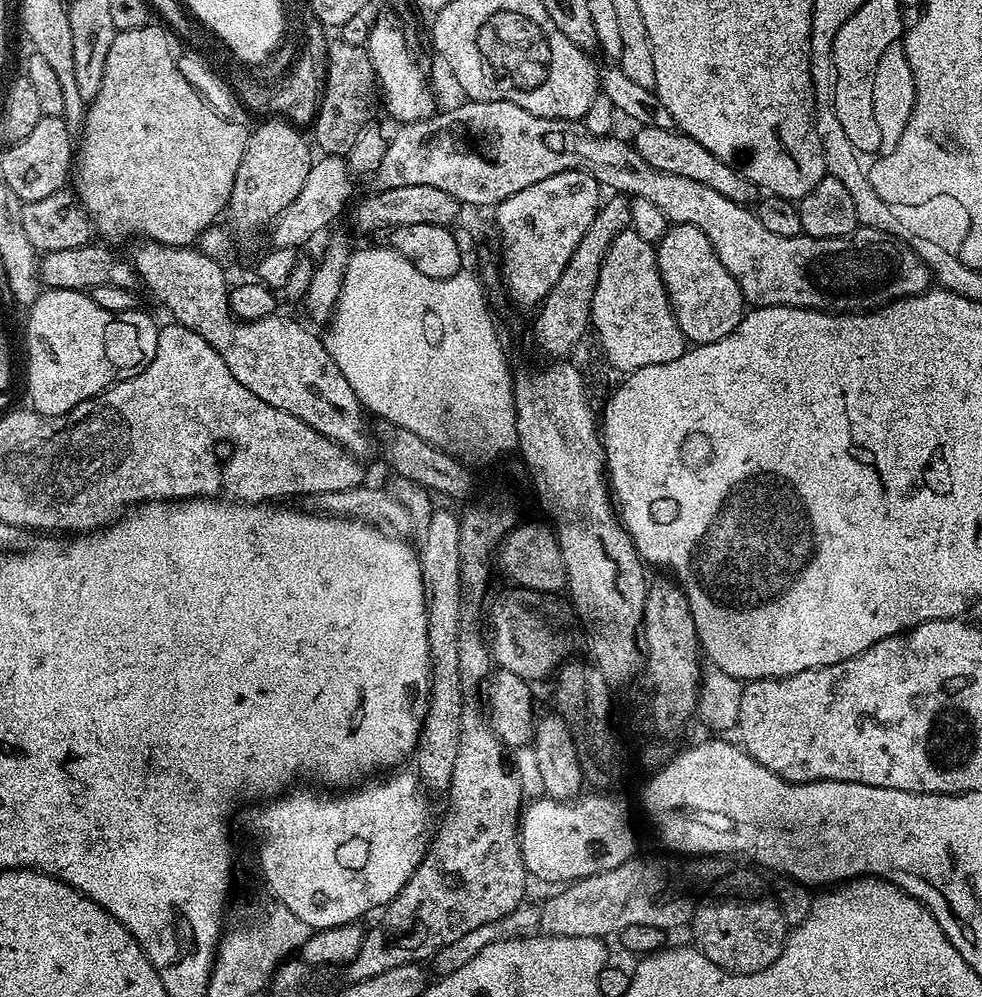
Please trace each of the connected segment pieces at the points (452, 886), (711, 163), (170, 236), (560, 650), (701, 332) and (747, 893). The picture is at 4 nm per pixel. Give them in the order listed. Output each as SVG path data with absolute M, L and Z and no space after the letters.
M472 702L465 703L462 738L458 738L458 758L454 761L454 774L446 793L448 813L406 886L402 886L398 895L383 909L384 917L372 929L369 927L365 931L358 954L346 966L349 981L374 978L374 974L394 970L394 966L431 961L442 946L458 942L458 938L470 934L470 930L486 926L486 922L506 918L506 914L525 903L524 891L530 877L520 849L520 817L526 799L522 782L513 771L509 757L504 755L504 743L488 725L485 713L481 709L479 712Z
M637 127L634 147L637 154L644 159L654 170L662 170L666 174L678 174L682 178L694 178L694 182L702 182L702 186L710 186L710 190L718 190L722 198L730 198L730 202L751 205L757 199L758 189L740 171L731 168L726 162L714 158L706 146L694 142L679 130L662 130L661 128Z
M153 22L138 30L117 32L114 46L110 46L110 54L106 54L106 74L102 74L102 90L87 105L84 113L84 127L78 136L78 151L74 156L74 195L80 199L80 204L92 219L92 227L97 233L108 240L128 240L131 236L140 236L144 240L157 240L160 244L186 248L195 245L206 226L217 223L216 215L223 213L228 207L230 190L234 190L234 174L238 174L238 166L242 166L242 154L246 150L246 128L235 124L234 119L216 112L205 99L192 88L190 82L183 77L177 64L177 57L172 54L172 44L168 36Z
M521 586L512 589L513 592L498 593L488 608L486 643L495 667L518 674L518 678L529 682L544 680L548 675L549 679L573 655L573 613L565 605L564 609L551 595Z
M672 224L655 249L668 301L672 303L672 313L685 341L693 345L709 344L734 331L738 322L742 322L746 301L730 270L718 262L710 238L698 226Z
M732 872L710 892L697 903L690 921L695 947L714 966L736 976L766 970L782 954L790 931L770 884L768 888L767 882L752 872Z

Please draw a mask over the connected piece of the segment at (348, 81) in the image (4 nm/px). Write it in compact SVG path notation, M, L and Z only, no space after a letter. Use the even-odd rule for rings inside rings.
M336 38L328 45L328 69L324 79L324 95L310 132L321 153L347 157L350 146L358 139L362 126L373 119L372 103L378 100L378 83L367 47L350 46L350 42Z

